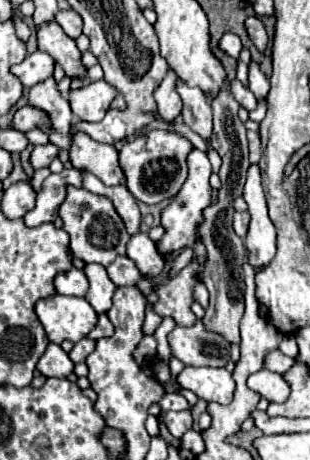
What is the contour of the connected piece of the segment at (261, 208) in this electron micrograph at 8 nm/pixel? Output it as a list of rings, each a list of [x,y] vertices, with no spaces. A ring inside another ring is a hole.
[[[259,166],[249,168],[243,198],[251,212],[251,224],[245,236],[247,262],[255,268],[255,272],[259,272],[275,258],[275,226],[267,214]]]

